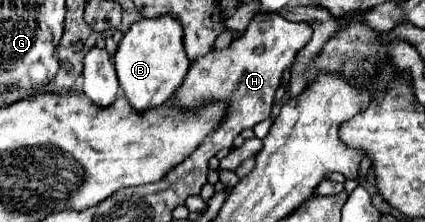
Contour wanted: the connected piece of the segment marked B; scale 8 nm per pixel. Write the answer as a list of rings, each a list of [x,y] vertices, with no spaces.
[[[170,17],[140,19],[120,41],[118,51],[114,55],[114,65],[120,87],[136,113],[144,113],[148,109],[164,105],[182,85],[182,79],[186,77],[186,71],[190,67],[182,43],[180,23]]]

